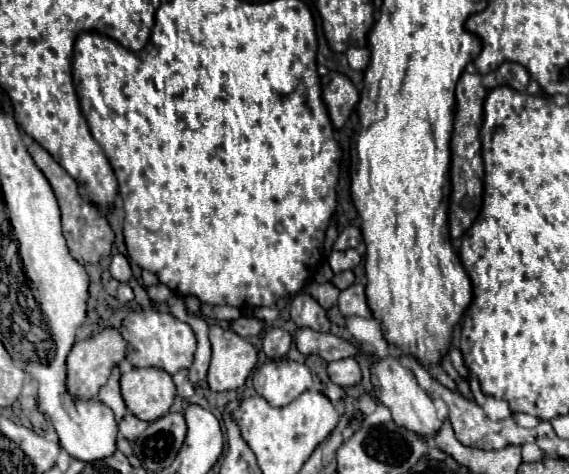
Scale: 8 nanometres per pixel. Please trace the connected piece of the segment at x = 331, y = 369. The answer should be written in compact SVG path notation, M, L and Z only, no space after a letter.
M354 357L328 363L328 375L340 387L352 387L352 385L356 385L362 379L358 361Z

